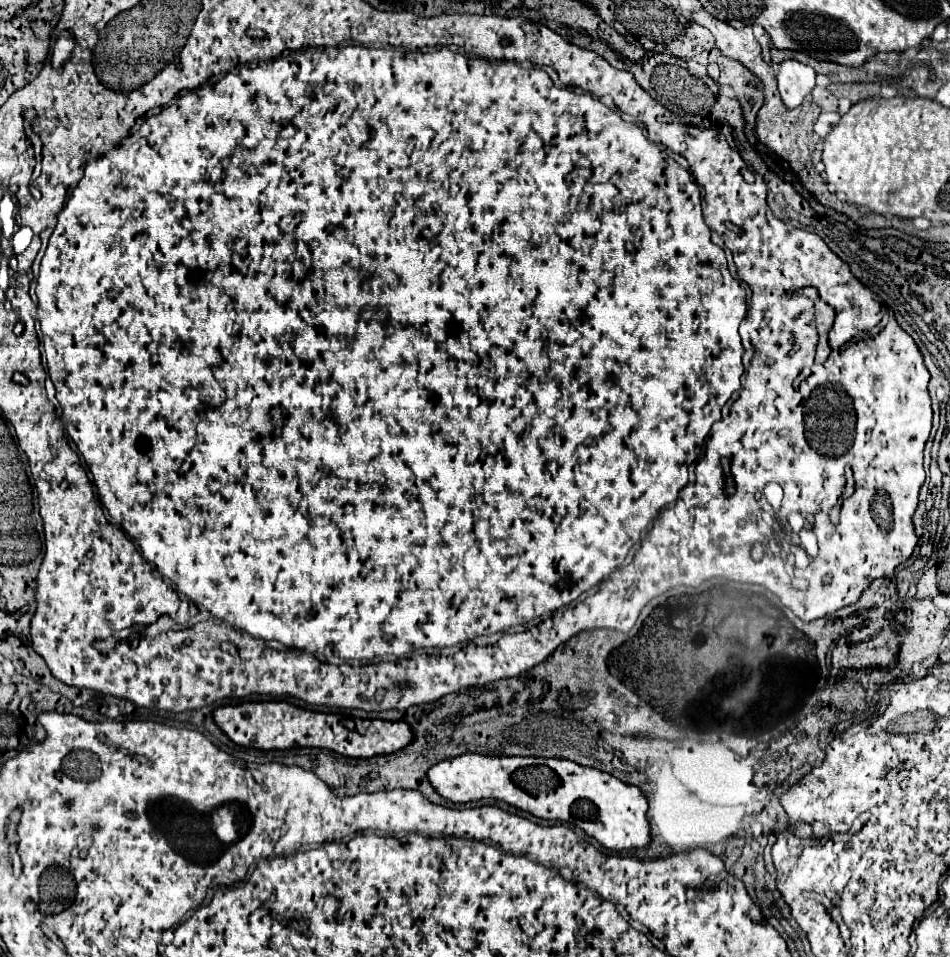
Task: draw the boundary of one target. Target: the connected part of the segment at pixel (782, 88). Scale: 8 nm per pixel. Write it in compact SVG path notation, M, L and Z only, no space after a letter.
M787 58L779 64L779 92L787 108L797 108L815 86L815 72L799 60Z

